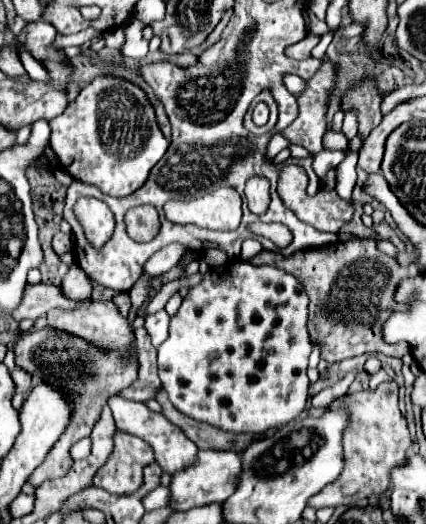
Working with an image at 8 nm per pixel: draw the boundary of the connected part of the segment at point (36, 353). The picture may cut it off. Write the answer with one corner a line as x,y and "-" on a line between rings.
52,327
40,329
40,331
32,331
28,335
20,335
18,343
16,343
16,365
20,365
24,371
28,371
34,377
42,377
44,381
50,383
58,383
62,389
68,387
68,391
72,393
74,401
76,401
76,411
74,411
74,419
70,423
70,427
66,429
66,433
60,437
58,445
52,447
52,451
46,455
44,463
30,475
30,483
32,485
40,485
46,479
56,479
56,477
64,477
72,465
72,457
70,457
70,447
88,437
92,433
94,423
100,419
102,407
106,403
106,399
114,393
120,393
122,389
126,389
138,375
138,365
130,363
130,365
122,365
118,363
120,359
114,357
114,353
100,353
100,349
92,347
90,343
72,337
68,333
56,331

